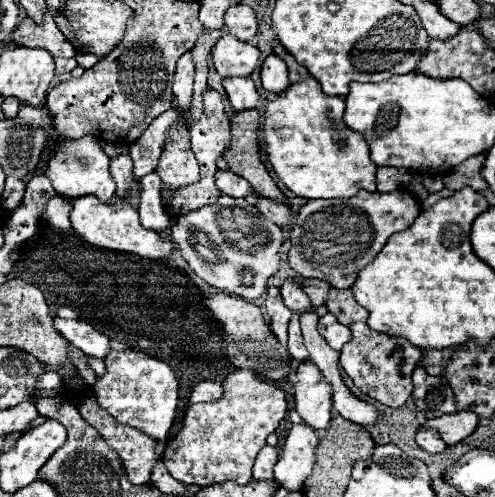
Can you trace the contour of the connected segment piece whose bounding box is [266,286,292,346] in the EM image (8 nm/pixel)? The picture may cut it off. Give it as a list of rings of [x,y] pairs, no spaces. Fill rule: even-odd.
[[[270,286],[268,288],[266,312],[270,316],[270,328],[272,328],[274,336],[286,346],[286,340],[288,340],[288,322],[292,318],[292,312],[282,304],[280,290],[276,286]]]

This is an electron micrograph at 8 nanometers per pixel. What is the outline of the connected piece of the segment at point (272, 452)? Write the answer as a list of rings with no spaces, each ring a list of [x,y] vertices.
[[[264,446],[254,464],[254,480],[274,480],[274,464],[278,462],[278,452],[272,446]]]

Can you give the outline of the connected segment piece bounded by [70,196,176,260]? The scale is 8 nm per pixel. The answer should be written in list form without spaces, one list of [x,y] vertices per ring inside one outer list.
[[[82,196],[72,200],[72,228],[92,246],[114,250],[114,252],[128,252],[136,254],[140,258],[150,258],[150,260],[166,260],[174,250],[174,242],[162,238],[158,232],[148,230],[140,224],[138,212],[122,198],[112,200],[110,204],[100,202],[96,196]]]

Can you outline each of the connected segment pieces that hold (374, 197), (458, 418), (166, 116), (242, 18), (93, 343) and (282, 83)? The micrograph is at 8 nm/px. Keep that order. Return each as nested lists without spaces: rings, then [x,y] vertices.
[[[360,190],[346,200],[310,200],[298,210],[290,230],[292,248],[288,250],[288,264],[304,278],[318,278],[334,288],[352,288],[356,272],[370,264],[386,240],[406,230],[420,212],[422,204],[408,190],[386,194]]]
[[[456,412],[456,414],[444,414],[438,418],[432,418],[426,422],[424,428],[434,428],[440,432],[444,442],[448,446],[454,446],[468,438],[476,426],[478,426],[478,416],[474,412]]]
[[[174,108],[166,110],[162,116],[158,116],[156,120],[152,120],[152,124],[148,126],[148,130],[130,146],[130,156],[134,160],[134,178],[142,178],[148,172],[152,172],[158,164],[158,158],[162,154],[164,148],[164,136],[168,126],[174,124],[174,120],[178,118],[178,112]]]
[[[236,4],[230,6],[224,14],[224,30],[232,36],[236,36],[238,40],[246,42],[250,38],[254,38],[256,30],[258,30],[258,20],[256,20],[256,12],[246,6],[246,4]]]
[[[54,318],[54,328],[84,354],[104,360],[110,352],[110,340],[102,332],[98,332],[92,324],[84,320],[62,320]]]
[[[270,54],[260,70],[260,78],[262,78],[262,88],[270,90],[270,92],[284,92],[290,82],[288,82],[288,68],[284,64],[282,58],[278,58],[276,54]]]

